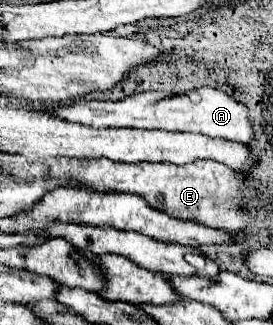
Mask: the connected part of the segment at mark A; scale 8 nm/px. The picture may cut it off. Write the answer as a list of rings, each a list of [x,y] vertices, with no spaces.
[[[199,88],[187,94],[143,92],[127,96],[119,102],[75,100],[65,106],[47,108],[47,112],[53,112],[55,116],[65,118],[69,122],[79,122],[95,128],[147,128],[147,130],[171,130],[171,132],[197,132],[211,138],[225,138],[243,144],[251,144],[255,138],[247,106],[217,88]]]

